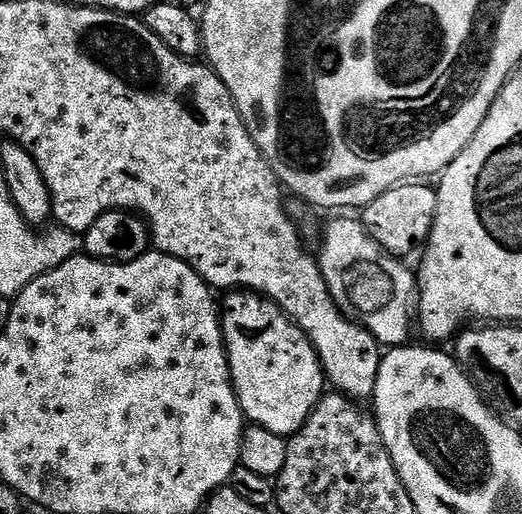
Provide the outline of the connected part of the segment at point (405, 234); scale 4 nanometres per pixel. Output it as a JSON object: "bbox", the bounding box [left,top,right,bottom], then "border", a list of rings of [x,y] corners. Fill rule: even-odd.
{"bbox":[360,180,438,256],"border":[[[411,180],[401,186],[393,186],[361,211],[360,221],[366,231],[385,250],[395,256],[407,256],[413,250],[421,251],[430,241],[430,233],[438,215],[438,192],[433,185]]]}

